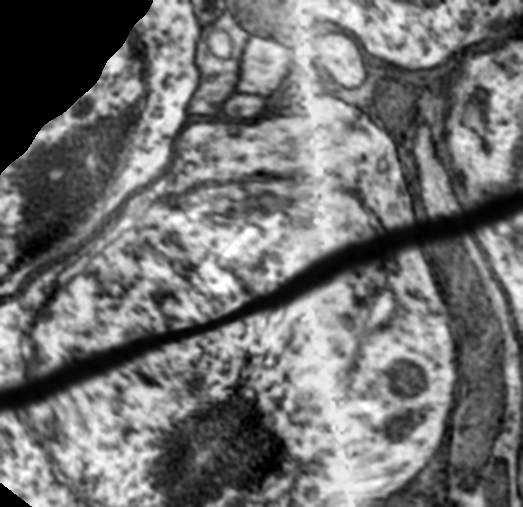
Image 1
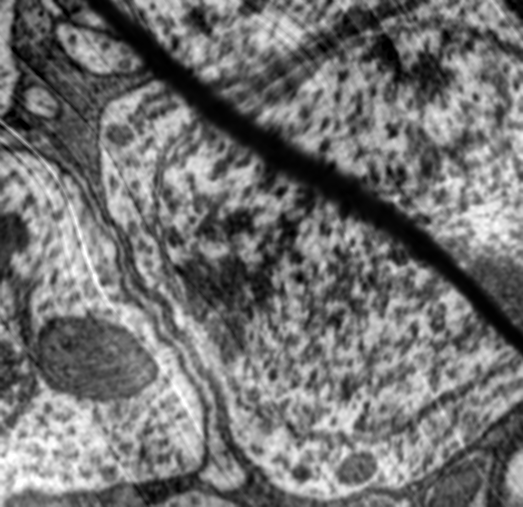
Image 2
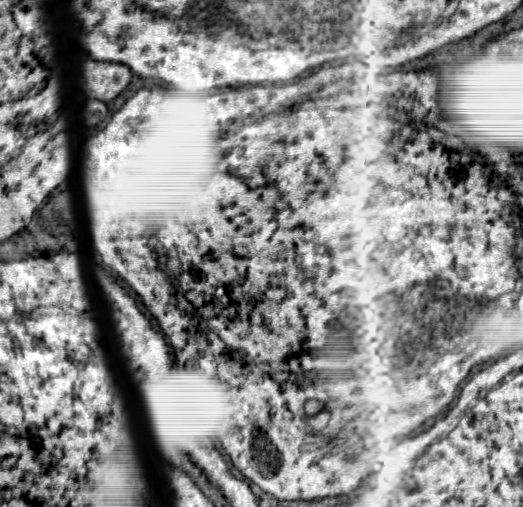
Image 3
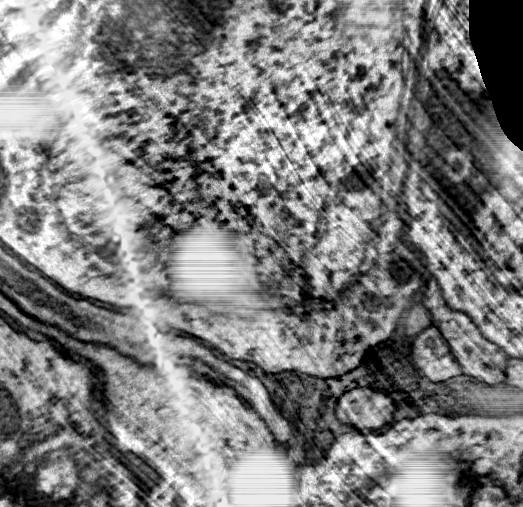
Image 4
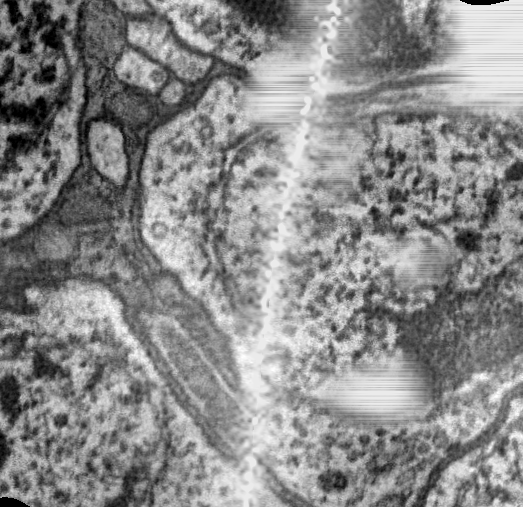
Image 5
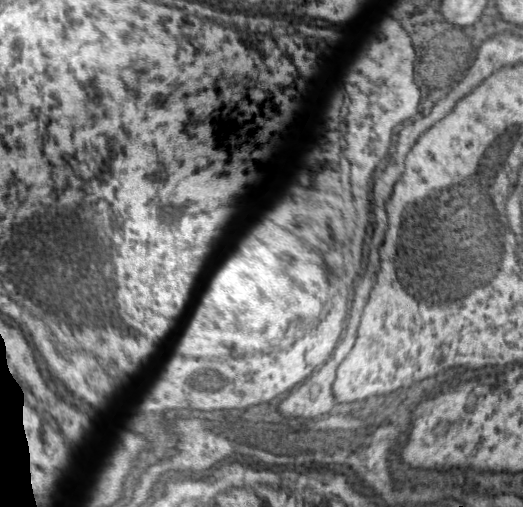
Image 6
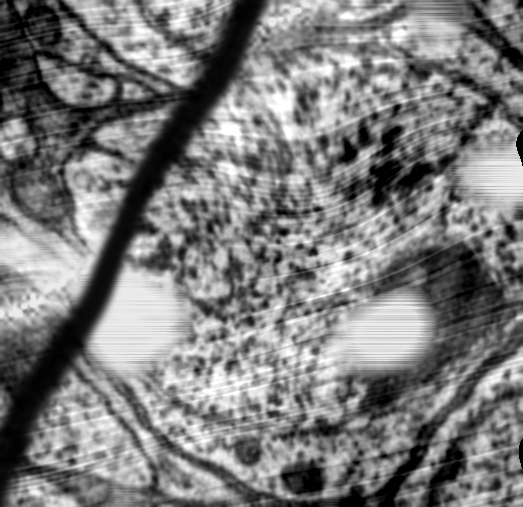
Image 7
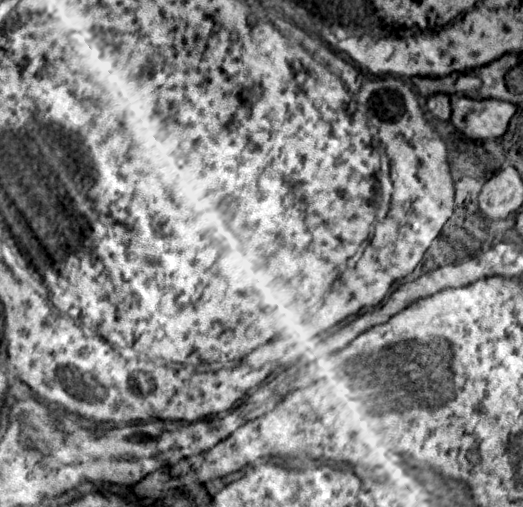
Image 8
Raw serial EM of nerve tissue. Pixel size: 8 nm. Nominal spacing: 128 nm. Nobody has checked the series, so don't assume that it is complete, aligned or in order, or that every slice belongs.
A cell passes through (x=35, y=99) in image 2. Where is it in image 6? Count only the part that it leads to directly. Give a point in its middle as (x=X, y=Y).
(x=465, y=2)

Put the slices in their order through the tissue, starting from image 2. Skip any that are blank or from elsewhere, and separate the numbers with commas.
2, 6, 7, 8, 4, 1, 5, 3

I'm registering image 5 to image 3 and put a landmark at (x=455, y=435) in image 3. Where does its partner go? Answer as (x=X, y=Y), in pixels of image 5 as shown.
(x=501, y=446)

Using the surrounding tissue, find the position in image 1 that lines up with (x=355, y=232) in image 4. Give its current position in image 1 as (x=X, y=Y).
(x=191, y=189)

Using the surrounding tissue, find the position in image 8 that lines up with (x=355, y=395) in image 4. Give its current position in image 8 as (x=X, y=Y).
(x=471, y=206)

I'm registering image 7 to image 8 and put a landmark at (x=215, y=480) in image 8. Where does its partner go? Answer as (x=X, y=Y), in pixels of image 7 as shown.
(x=144, y=504)

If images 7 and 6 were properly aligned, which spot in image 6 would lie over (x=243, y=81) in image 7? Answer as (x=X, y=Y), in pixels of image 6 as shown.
(x=226, y=49)

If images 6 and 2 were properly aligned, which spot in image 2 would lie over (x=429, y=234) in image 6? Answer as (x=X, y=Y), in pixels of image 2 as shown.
(x=108, y=347)

